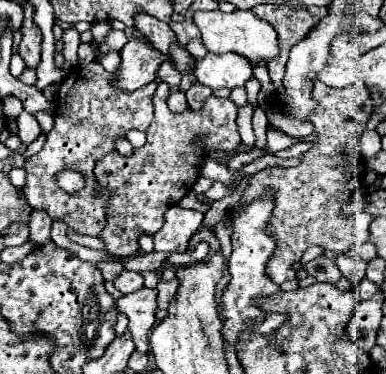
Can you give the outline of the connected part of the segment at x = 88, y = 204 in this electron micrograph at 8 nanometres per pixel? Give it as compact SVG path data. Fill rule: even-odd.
M92 62L84 68L76 66L72 72L68 72L56 94L54 128L46 136L44 148L24 164L24 196L28 204L32 208L46 210L52 220L66 222L78 234L98 236L104 226L105 205L109 194L96 194L97 182L92 168L98 158L106 156L106 152L114 148L116 136L124 136L132 128L146 132L154 118L152 96L156 92L156 86L156 82L150 82L142 86L142 90L122 94L110 86L110 74L98 62ZM62 170L78 170L84 176L84 188L75 194L63 191L56 184L56 174Z

